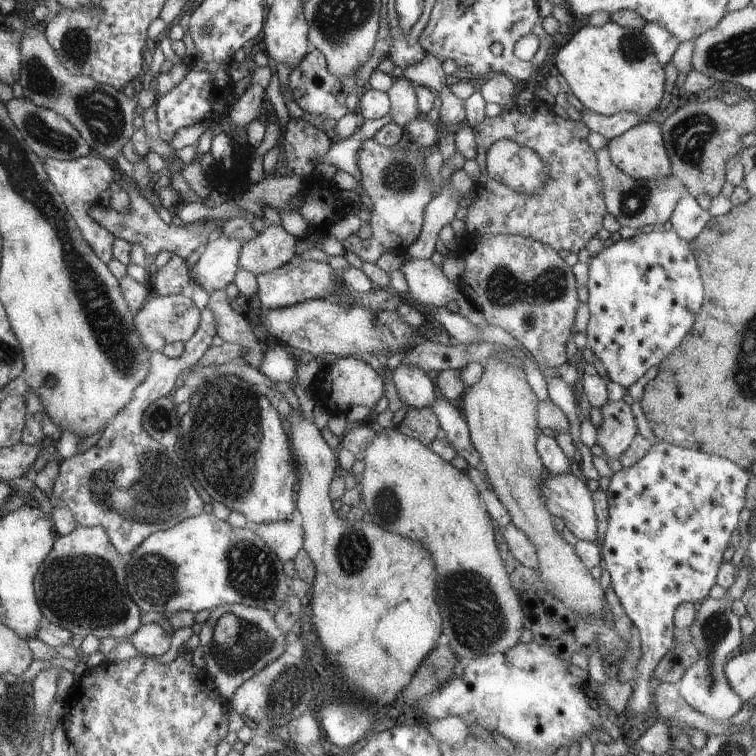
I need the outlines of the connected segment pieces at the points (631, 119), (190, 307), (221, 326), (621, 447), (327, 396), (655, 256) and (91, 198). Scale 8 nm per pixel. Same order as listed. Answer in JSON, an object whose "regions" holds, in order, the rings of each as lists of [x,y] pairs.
{"regions":[[[[585,110],[580,112],[582,124],[586,125],[592,132],[598,132],[612,140],[621,134],[624,134],[636,124],[640,124],[642,117],[635,112],[619,112],[613,115],[602,115],[594,111]]],[[[188,292],[166,296],[152,294],[134,318],[134,327],[140,332],[142,344],[153,353],[155,350],[163,349],[166,344],[176,341],[185,343],[192,339],[196,330],[200,328],[201,310],[194,304]]],[[[225,292],[209,294],[209,299],[207,308],[210,308],[216,318],[216,334],[225,343],[244,346],[244,350],[248,352],[242,358],[246,364],[253,366],[255,371],[264,358],[266,346],[255,336],[253,323],[248,317],[232,309]]],[[[606,400],[600,406],[603,422],[596,426],[598,444],[603,452],[604,460],[620,460],[630,443],[639,434],[636,419],[632,410],[623,400]]],[[[333,357],[319,369],[315,377],[314,401],[331,415],[345,414],[352,406],[366,406],[374,410],[374,404],[384,396],[384,380],[382,376],[370,368],[362,358]]],[[[647,229],[637,232],[633,237],[622,238],[609,248],[603,248],[597,256],[590,260],[588,276],[588,310],[590,310],[590,319],[586,328],[586,347],[590,348],[593,354],[596,355],[595,357],[602,362],[609,380],[628,389],[634,382],[640,380],[652,366],[659,366],[662,360],[665,360],[665,356],[669,356],[670,352],[673,352],[674,348],[677,348],[682,343],[682,340],[685,340],[686,334],[692,330],[694,320],[697,320],[698,312],[700,312],[704,302],[704,285],[697,265],[697,257],[694,256],[693,247],[689,241],[682,240],[682,237],[678,236],[677,232],[673,230],[656,231]]],[[[92,152],[69,161],[45,159],[42,160],[42,164],[45,164],[49,179],[54,184],[54,188],[60,193],[60,196],[62,196],[64,204],[70,216],[76,222],[76,226],[78,226],[78,230],[82,233],[84,240],[90,245],[90,248],[100,260],[108,263],[113,259],[114,235],[109,229],[102,228],[102,225],[98,224],[95,217],[91,215],[90,210],[98,202],[98,196],[102,192],[100,188],[108,188],[116,180],[116,170],[112,168],[112,164],[108,164],[101,156]]]]}

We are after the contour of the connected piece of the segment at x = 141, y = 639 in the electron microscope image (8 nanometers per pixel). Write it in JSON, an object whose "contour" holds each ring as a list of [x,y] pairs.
{"contour":[[[158,623],[141,624],[129,637],[140,655],[162,656],[170,649],[170,632],[166,632]]]}

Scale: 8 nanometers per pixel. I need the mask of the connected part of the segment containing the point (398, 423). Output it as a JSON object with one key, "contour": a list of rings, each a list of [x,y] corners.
{"contour":[[[403,404],[402,408],[394,413],[393,428],[427,446],[442,436],[439,420],[431,408],[418,410]]]}

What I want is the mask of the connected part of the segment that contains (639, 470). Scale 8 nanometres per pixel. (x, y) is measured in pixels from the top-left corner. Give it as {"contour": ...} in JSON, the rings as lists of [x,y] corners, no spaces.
{"contour":[[[659,440],[654,442],[650,452],[639,460],[632,468],[622,468],[620,472],[614,473],[614,476],[610,479],[610,485],[608,486],[609,501],[609,523],[606,534],[604,535],[604,542],[600,545],[602,554],[602,560],[599,566],[608,570],[611,576],[610,584],[612,590],[614,590],[616,596],[620,599],[625,613],[628,618],[634,623],[634,626],[640,631],[641,638],[641,653],[639,661],[637,663],[636,678],[634,686],[632,686],[632,694],[628,698],[627,706],[625,710],[628,710],[630,716],[642,716],[642,714],[648,714],[654,706],[654,689],[650,686],[650,681],[654,678],[654,671],[658,666],[658,662],[662,660],[662,657],[672,648],[676,641],[673,639],[673,631],[676,627],[676,610],[682,603],[690,602],[692,604],[699,605],[700,602],[708,597],[708,592],[714,588],[716,584],[716,576],[720,566],[722,566],[722,556],[726,552],[726,548],[730,546],[730,540],[732,540],[732,534],[740,522],[740,512],[745,507],[746,502],[746,486],[750,482],[750,472],[748,469],[726,460],[726,458],[720,458],[718,455],[711,455],[701,450],[687,449],[685,446],[672,445],[669,442]]]}

